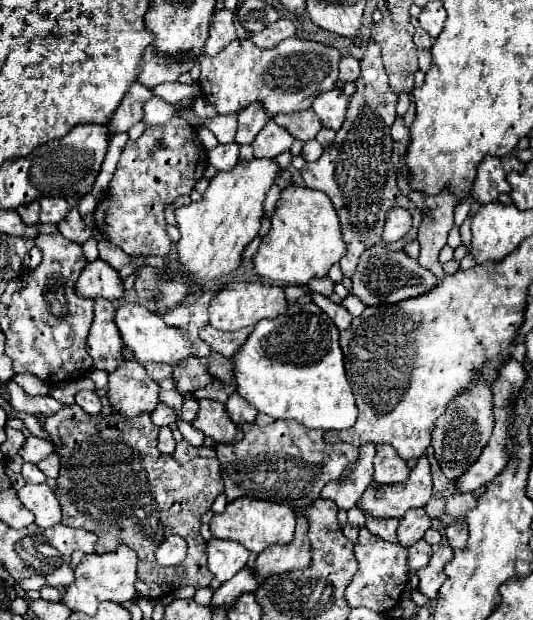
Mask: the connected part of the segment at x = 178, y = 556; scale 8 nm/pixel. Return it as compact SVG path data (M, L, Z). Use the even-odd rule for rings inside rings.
M168 537L156 549L156 561L160 565L178 565L186 555L186 541L182 537Z

